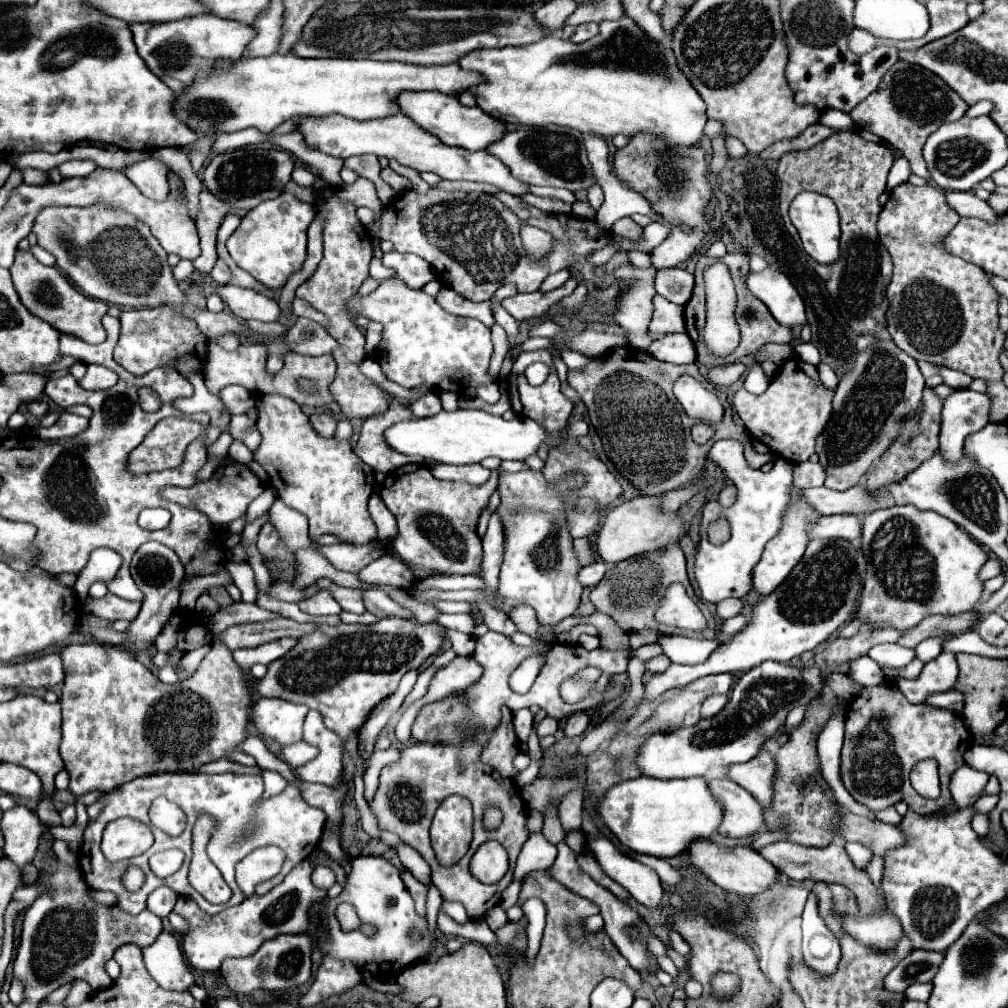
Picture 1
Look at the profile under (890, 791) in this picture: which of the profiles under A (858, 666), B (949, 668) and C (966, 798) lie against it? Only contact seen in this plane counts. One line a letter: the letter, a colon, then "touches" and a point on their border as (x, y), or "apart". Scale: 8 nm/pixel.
A: touches (874, 685)
B: touches (904, 695)
C: touches (950, 782)

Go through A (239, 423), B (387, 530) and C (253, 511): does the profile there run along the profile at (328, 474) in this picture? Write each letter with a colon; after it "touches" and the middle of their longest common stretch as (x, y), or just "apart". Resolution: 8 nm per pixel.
A: touches (259, 434)
B: touches (370, 515)
C: touches (273, 488)

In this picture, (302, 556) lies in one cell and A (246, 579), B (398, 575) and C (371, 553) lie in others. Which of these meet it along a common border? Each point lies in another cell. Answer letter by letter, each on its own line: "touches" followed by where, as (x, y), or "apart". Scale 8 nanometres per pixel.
A: apart
B: touches (367, 581)
C: touches (334, 565)

